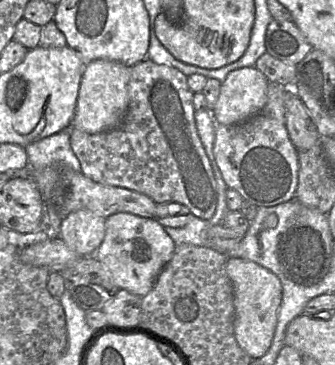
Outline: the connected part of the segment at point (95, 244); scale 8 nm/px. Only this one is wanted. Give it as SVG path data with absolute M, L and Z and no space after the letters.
M80 209L62 219L59 238L81 257L93 256L105 236L105 219Z

